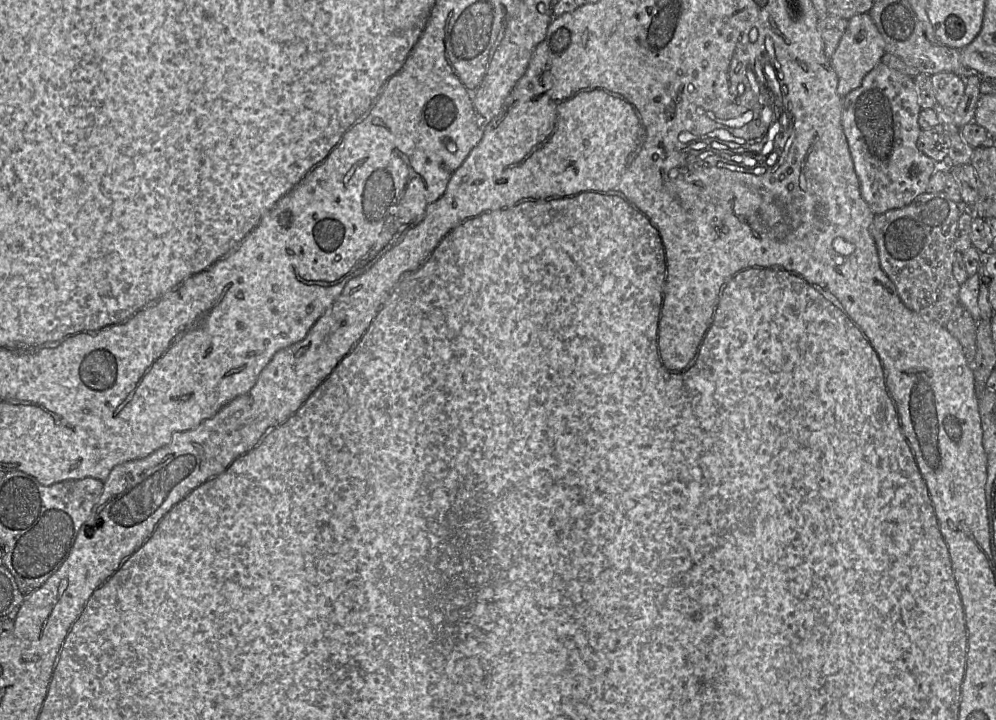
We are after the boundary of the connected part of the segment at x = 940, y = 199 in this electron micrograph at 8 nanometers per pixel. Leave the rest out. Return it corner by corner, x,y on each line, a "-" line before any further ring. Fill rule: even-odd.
942,191
924,192
910,204
876,214
871,224
880,266
910,310
924,319
945,327
954,308
959,304
960,284
953,276
955,235
958,219
965,209

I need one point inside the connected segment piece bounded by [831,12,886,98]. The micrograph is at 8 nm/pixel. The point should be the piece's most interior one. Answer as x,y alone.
861,47

